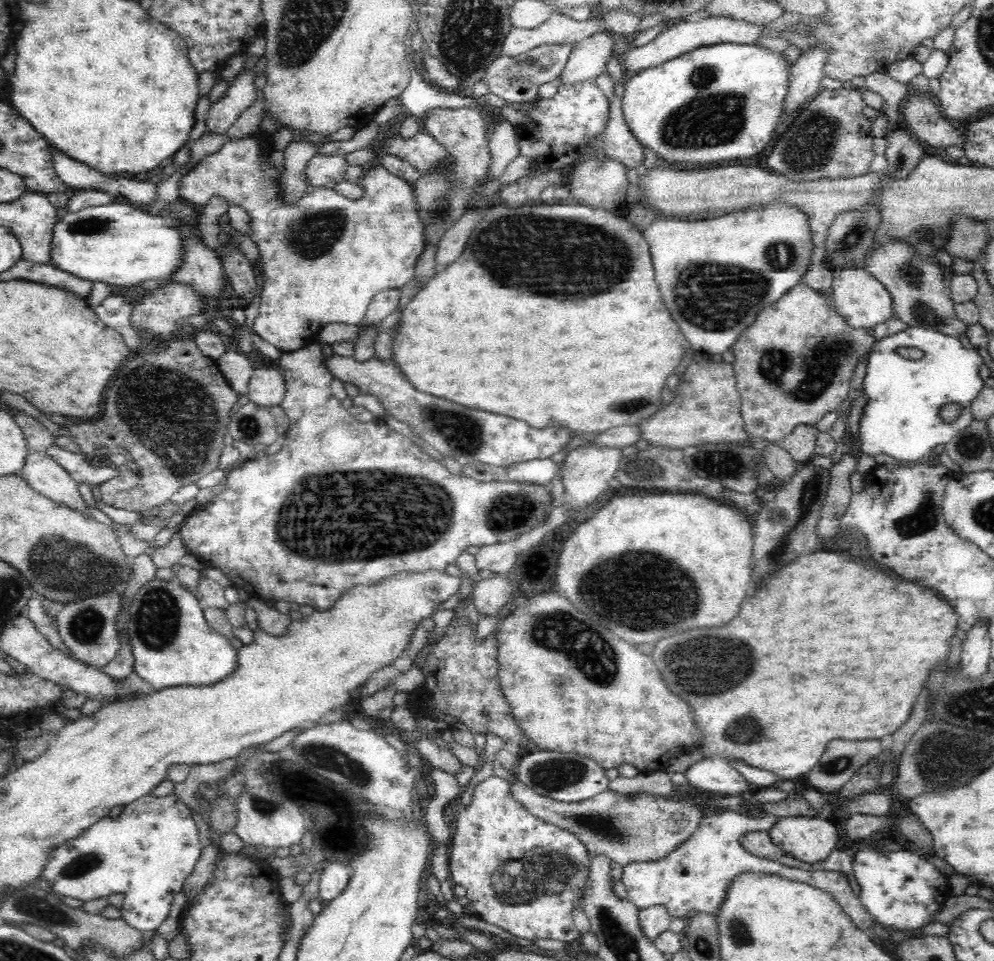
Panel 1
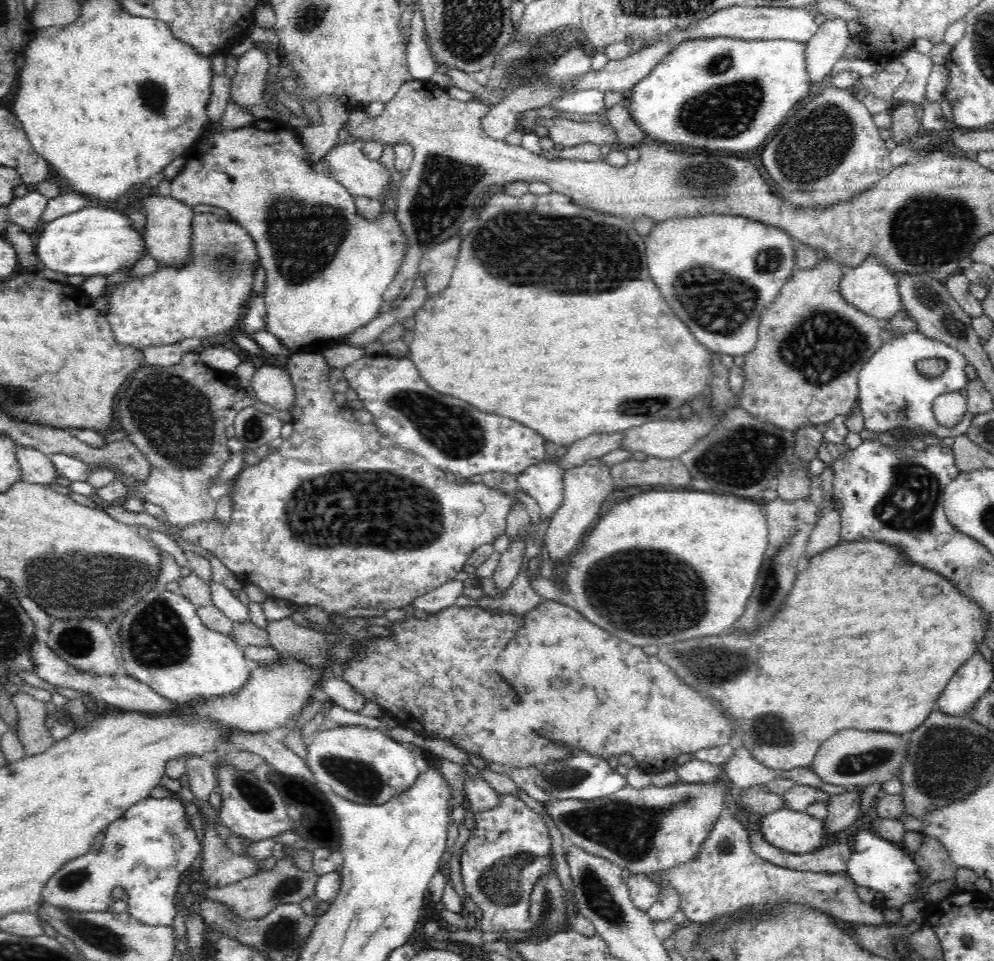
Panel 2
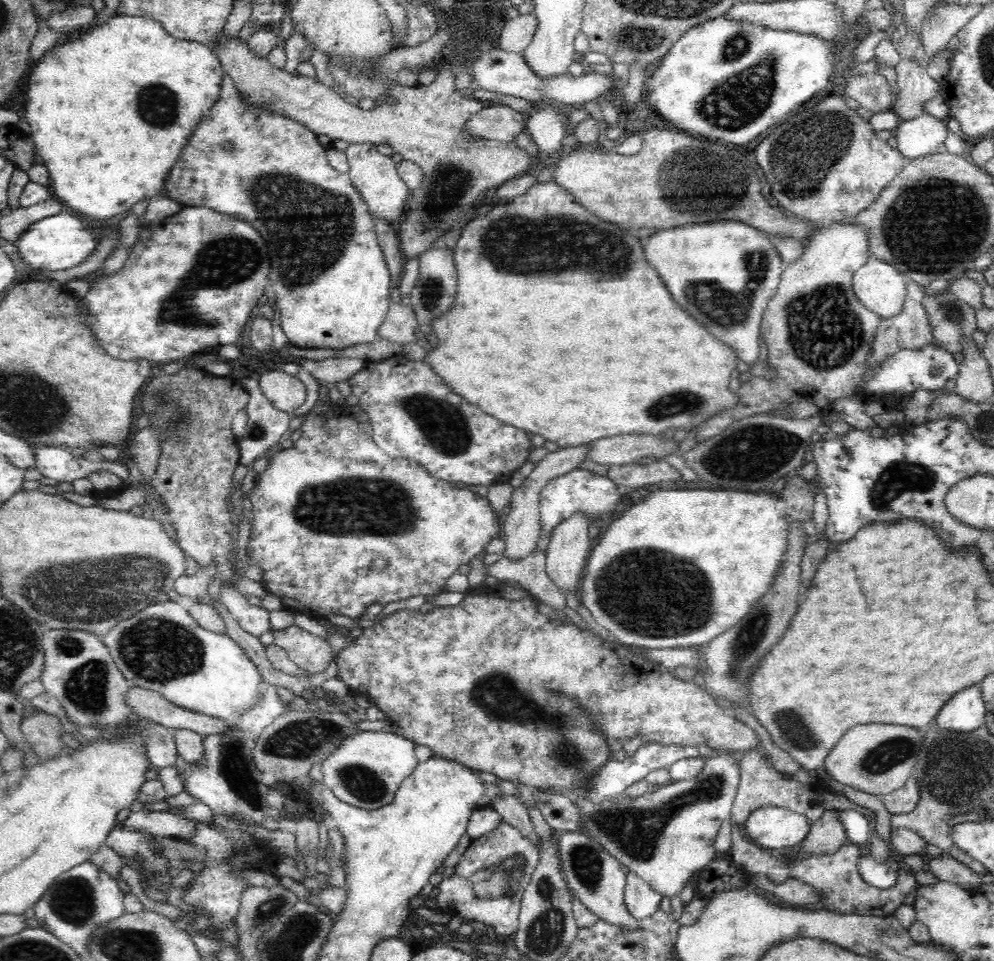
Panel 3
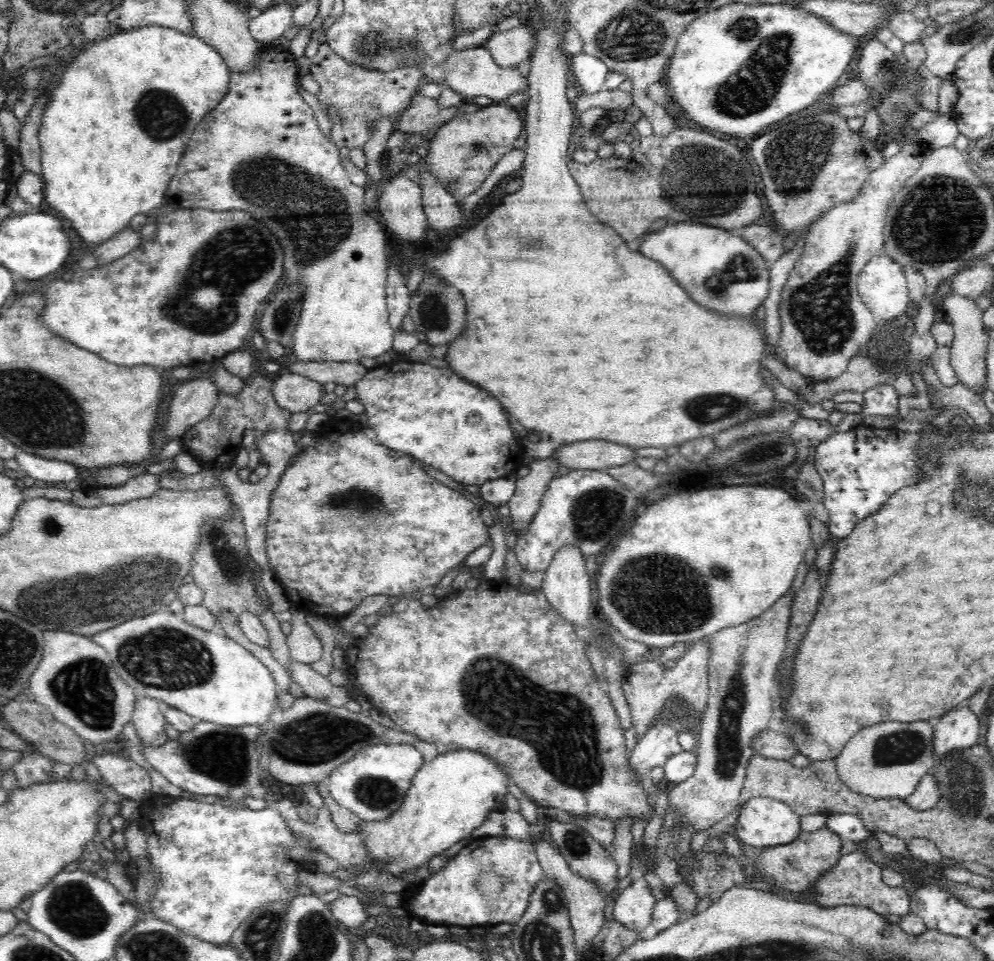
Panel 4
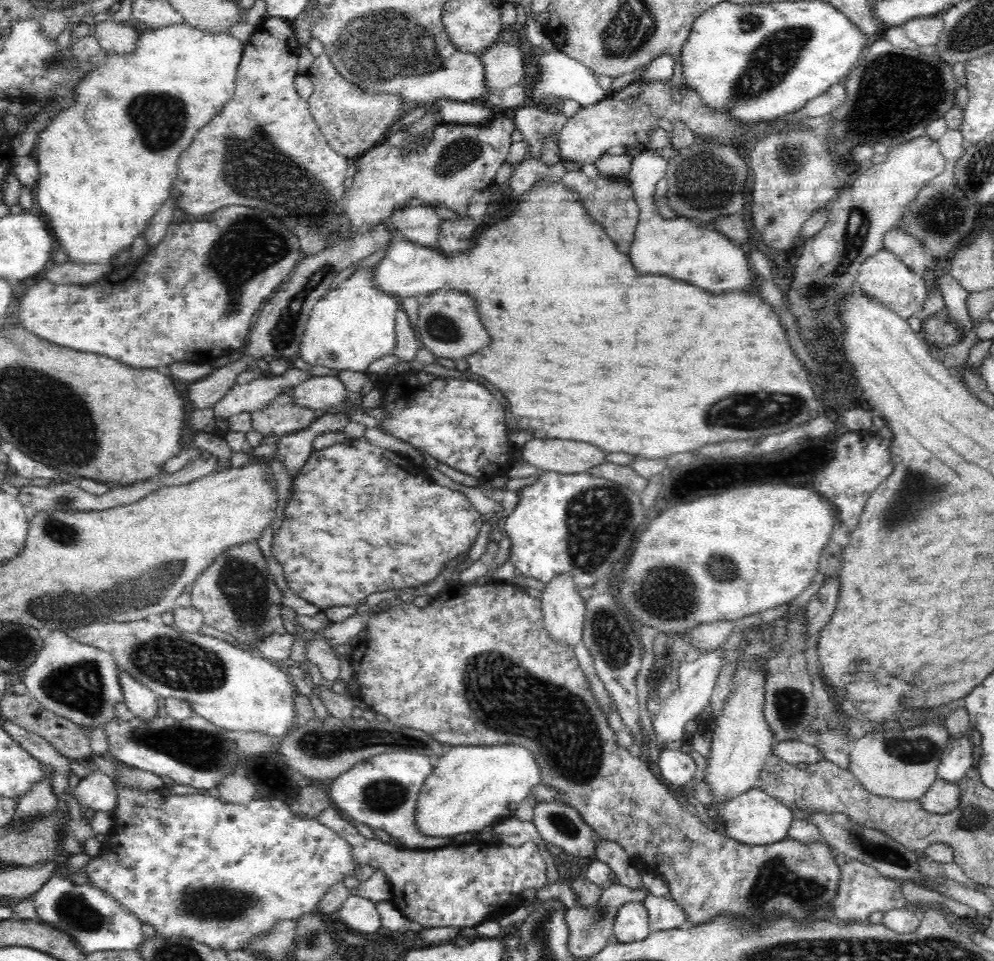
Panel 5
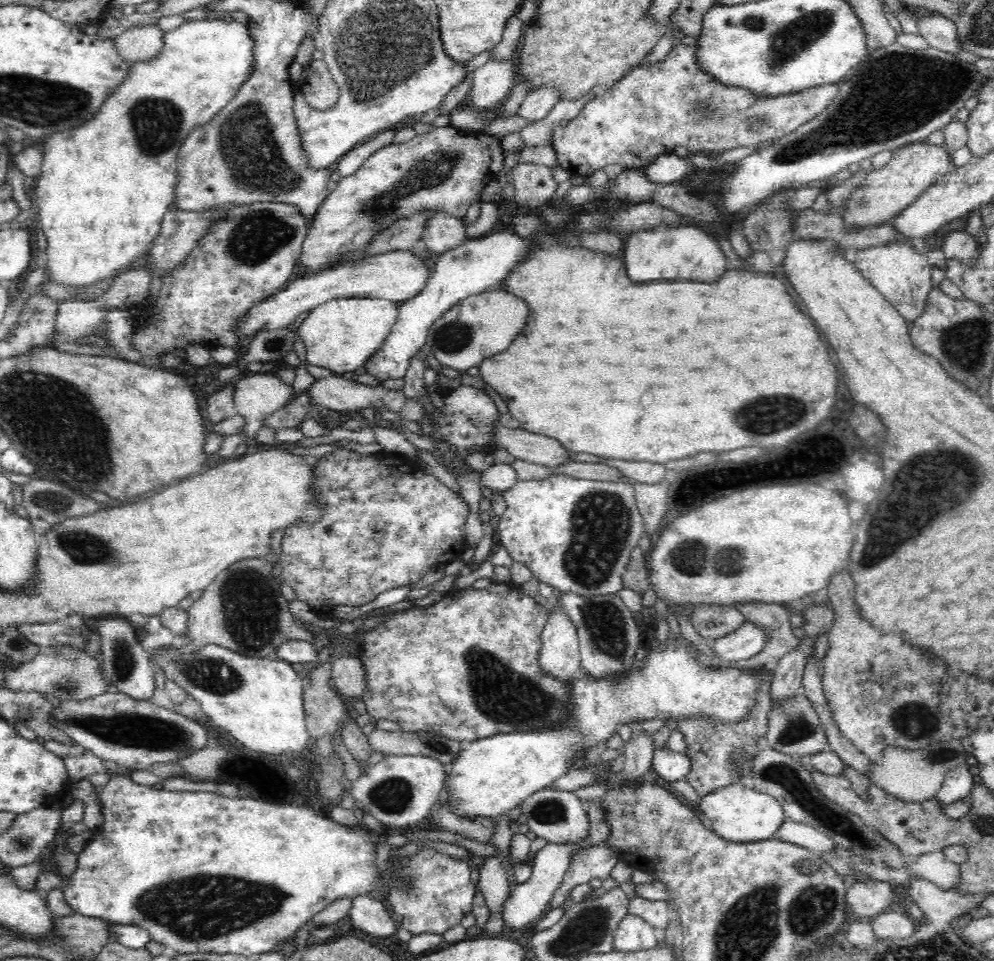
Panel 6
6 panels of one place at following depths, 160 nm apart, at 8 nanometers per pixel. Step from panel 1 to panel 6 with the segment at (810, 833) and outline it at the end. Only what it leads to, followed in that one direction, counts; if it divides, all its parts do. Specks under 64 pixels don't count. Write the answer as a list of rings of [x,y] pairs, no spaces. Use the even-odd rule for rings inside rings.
[[[746,782],[715,788],[710,794],[701,797],[699,802],[701,814],[706,818],[709,828],[718,836],[734,842],[772,839],[786,819],[782,805],[773,796],[756,792]]]

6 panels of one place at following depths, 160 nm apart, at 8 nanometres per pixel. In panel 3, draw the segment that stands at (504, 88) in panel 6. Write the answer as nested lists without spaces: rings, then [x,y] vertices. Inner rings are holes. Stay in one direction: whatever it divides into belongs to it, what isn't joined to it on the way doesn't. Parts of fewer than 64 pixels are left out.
[[[533,12],[514,18],[506,17],[504,28],[496,38],[496,46],[502,51],[523,54],[532,42],[537,30],[538,19]]]

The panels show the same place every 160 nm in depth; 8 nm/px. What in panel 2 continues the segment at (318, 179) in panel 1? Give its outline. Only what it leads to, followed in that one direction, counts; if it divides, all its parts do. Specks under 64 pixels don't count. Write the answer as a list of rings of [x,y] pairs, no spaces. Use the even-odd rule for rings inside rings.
[[[355,140],[352,143],[342,144],[342,146],[336,144],[324,156],[329,162],[328,175],[334,177],[334,180],[346,187],[353,197],[367,196],[368,198],[385,202],[390,199],[390,172],[378,160],[370,160],[370,158],[366,157],[366,154],[362,151],[364,143],[363,140]]]

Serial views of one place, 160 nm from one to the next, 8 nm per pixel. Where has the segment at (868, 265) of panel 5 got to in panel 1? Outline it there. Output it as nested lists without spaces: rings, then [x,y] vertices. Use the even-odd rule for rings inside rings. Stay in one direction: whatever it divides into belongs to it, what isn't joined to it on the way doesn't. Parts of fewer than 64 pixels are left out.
[[[847,266],[844,269],[833,270],[832,290],[834,306],[838,313],[854,328],[872,330],[876,325],[888,322],[894,316],[892,297],[888,289],[863,266]]]

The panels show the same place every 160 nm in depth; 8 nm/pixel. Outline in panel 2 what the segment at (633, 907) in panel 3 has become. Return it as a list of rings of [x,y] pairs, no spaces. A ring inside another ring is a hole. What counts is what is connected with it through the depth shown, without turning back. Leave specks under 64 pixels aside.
[[[738,814],[718,818],[694,860],[670,870],[660,870],[656,880],[650,880],[643,874],[631,874],[626,884],[632,904],[646,913],[657,902],[659,890],[664,885],[672,885],[681,898],[681,912],[685,914],[686,920],[701,924],[712,919],[727,918],[746,906],[774,902],[819,908],[844,924],[888,924],[883,915],[883,908],[870,906],[860,900],[857,885],[847,872],[828,874],[790,870],[760,858],[752,850],[749,829],[744,828]]]

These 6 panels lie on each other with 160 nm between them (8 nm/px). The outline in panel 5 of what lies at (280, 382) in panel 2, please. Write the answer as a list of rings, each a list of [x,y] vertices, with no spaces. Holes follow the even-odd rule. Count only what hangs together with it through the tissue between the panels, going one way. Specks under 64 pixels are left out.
[[[312,376],[288,391],[294,403],[315,410],[329,410],[345,405],[348,390],[336,376]]]

